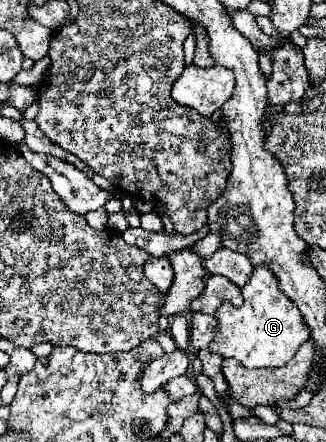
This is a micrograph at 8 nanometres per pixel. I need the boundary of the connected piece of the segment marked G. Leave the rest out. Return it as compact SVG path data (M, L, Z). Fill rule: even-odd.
M255 267L251 279L241 287L243 305L233 307L223 303L215 317L219 321L215 339L211 341L211 353L221 357L233 357L247 369L259 367L283 367L295 351L309 341L309 327L305 325L297 305L279 289L279 283L267 267Z

